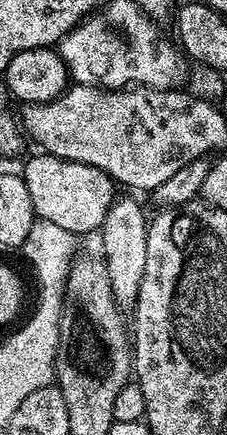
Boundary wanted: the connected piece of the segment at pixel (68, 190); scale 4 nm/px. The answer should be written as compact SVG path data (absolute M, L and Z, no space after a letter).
M42 151L36 154L21 169L25 187L29 187L29 199L33 199L36 218L57 223L57 227L65 227L65 231L76 235L102 230L105 215L109 215L111 202L117 196L116 182L105 171L89 167L89 163L73 163Z

